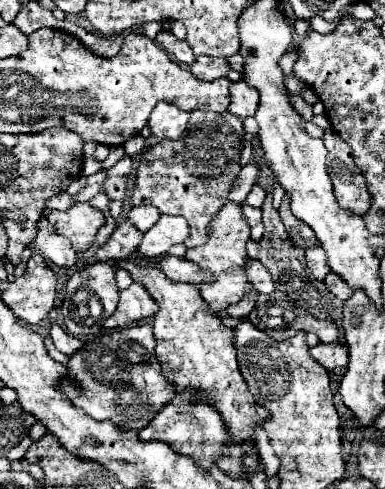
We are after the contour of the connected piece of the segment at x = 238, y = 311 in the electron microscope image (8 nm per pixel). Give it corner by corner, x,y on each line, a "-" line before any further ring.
252,288
252,290
250,290
250,292
246,294
238,304
229,306
225,311
231,317
246,318
248,317
248,314
252,312
252,308
254,308
256,298
258,298
258,292

